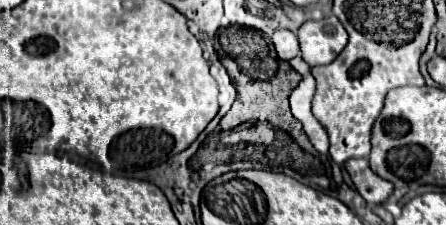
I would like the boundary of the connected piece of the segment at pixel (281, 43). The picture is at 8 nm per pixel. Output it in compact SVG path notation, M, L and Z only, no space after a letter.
M276 30L272 34L272 42L274 42L274 48L276 48L280 60L292 60L294 56L298 56L298 38L294 32Z

